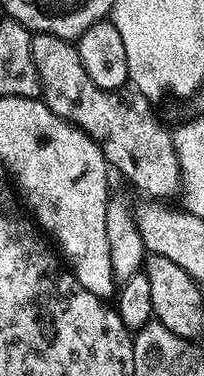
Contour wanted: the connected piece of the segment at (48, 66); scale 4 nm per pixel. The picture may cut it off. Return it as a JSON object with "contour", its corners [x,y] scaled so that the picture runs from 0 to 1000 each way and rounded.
{"contour":[[[221,85],[162,93],[157,152],[176,194],[196,210],[206,263],[265,303],[333,319],[373,340],[392,340],[500,399],[534,439],[569,447],[637,479],[686,508],[735,527],[843,527],[887,508],[882,434],[863,391],[843,375],[843,351],[804,343],[804,330],[745,301],[750,269],[662,239],[500,239],[500,229],[461,229],[441,218],[441,197],[402,176],[402,154],[382,144],[373,117],[343,106],[309,106]]]}

